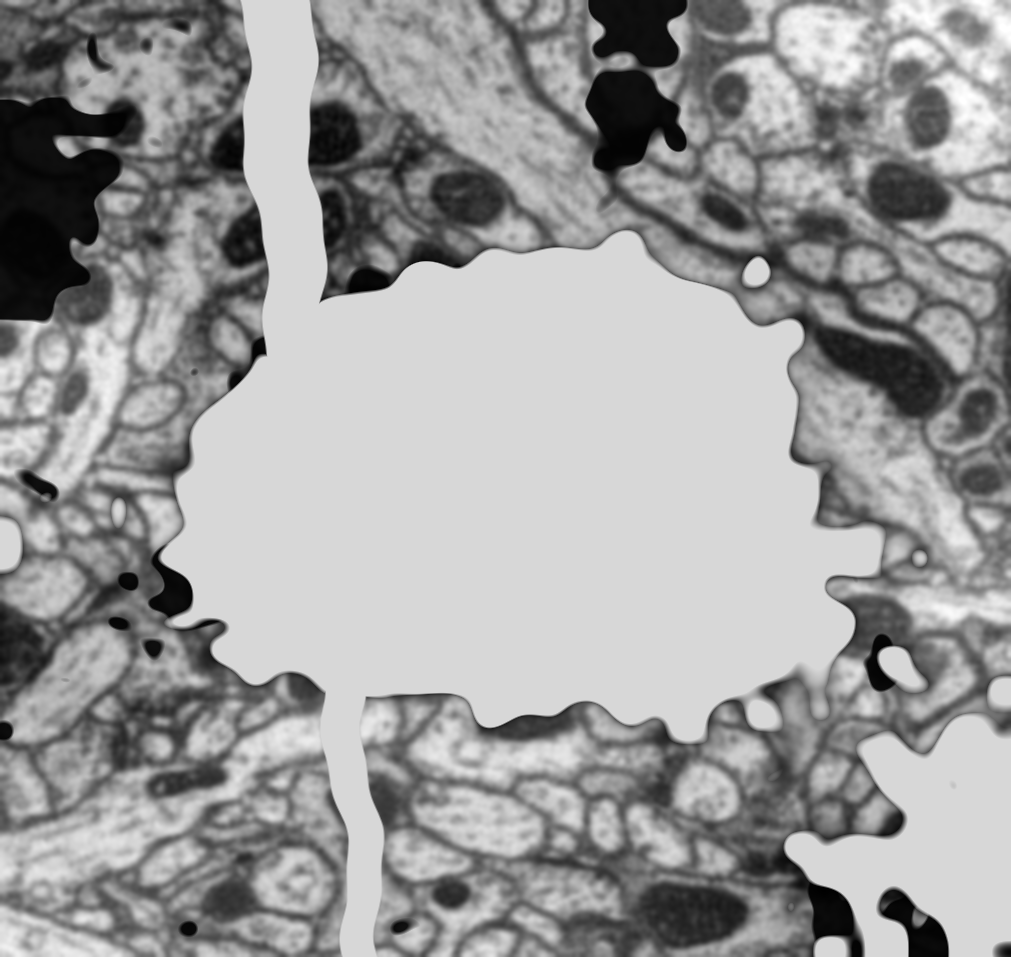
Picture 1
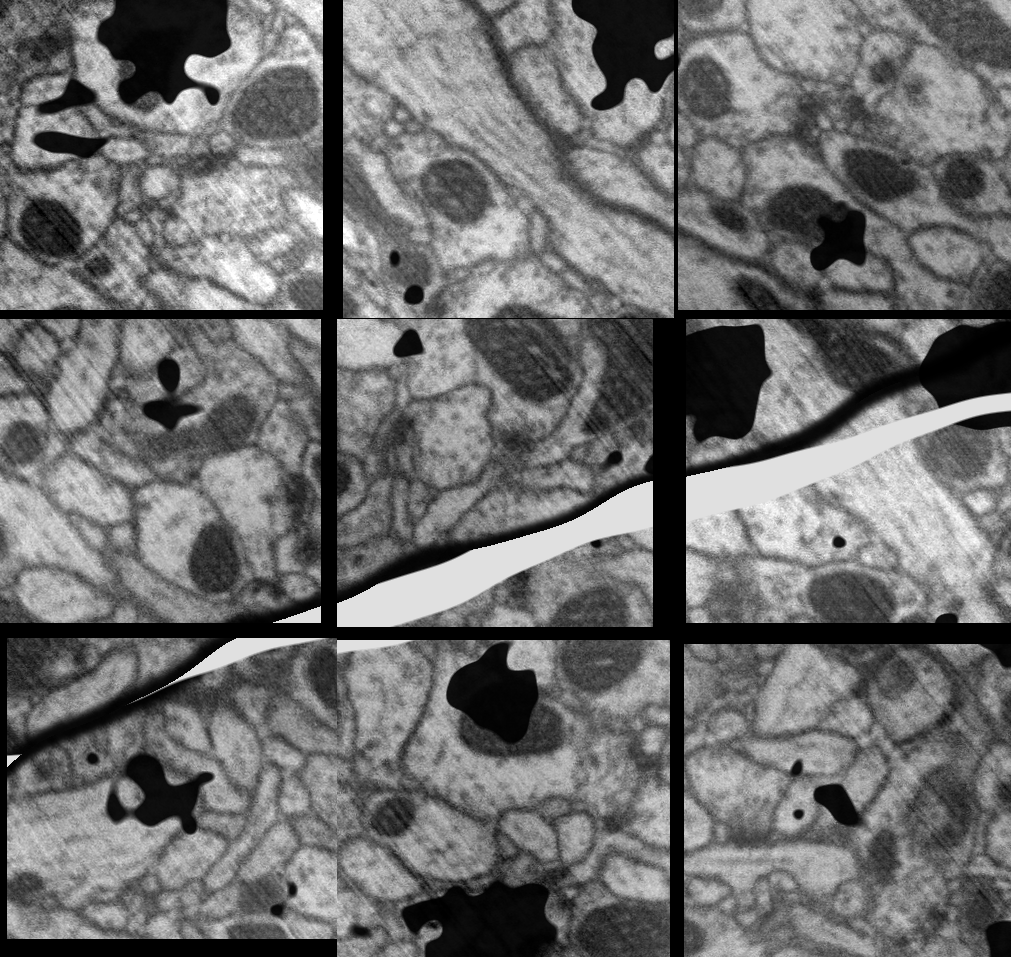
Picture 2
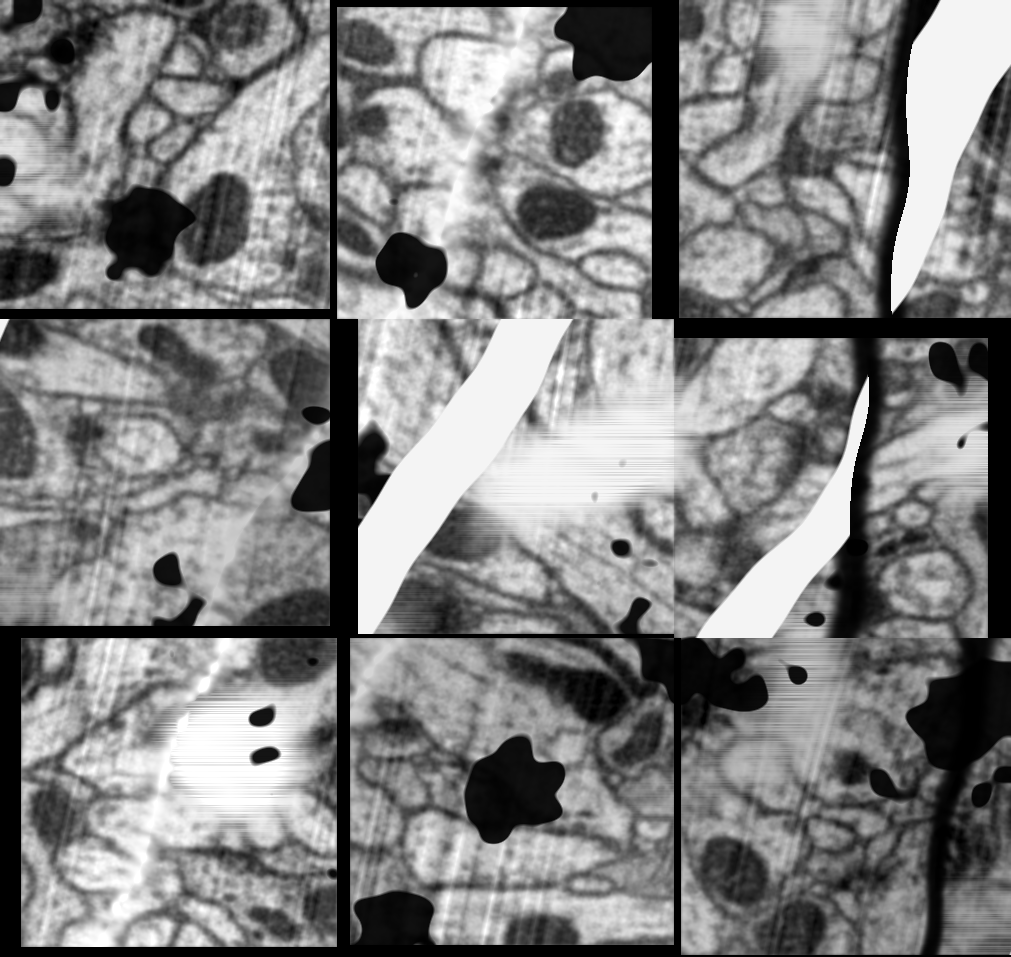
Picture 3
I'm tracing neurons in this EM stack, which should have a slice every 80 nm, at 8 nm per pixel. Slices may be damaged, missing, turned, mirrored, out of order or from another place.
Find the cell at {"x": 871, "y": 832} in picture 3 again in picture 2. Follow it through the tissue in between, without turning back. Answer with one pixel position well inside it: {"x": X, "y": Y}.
{"x": 123, "y": 152}

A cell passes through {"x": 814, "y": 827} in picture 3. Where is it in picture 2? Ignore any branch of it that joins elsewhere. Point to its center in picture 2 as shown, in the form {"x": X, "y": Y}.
{"x": 157, "y": 182}

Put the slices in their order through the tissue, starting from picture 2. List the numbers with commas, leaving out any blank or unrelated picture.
2, 1, 3

